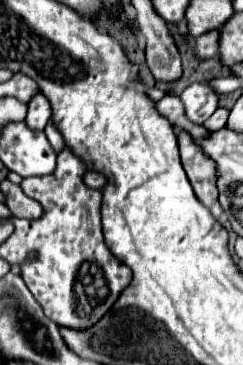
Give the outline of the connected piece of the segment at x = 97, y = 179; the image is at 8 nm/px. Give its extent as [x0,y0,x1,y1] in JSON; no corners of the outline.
[85,171,107,189]

